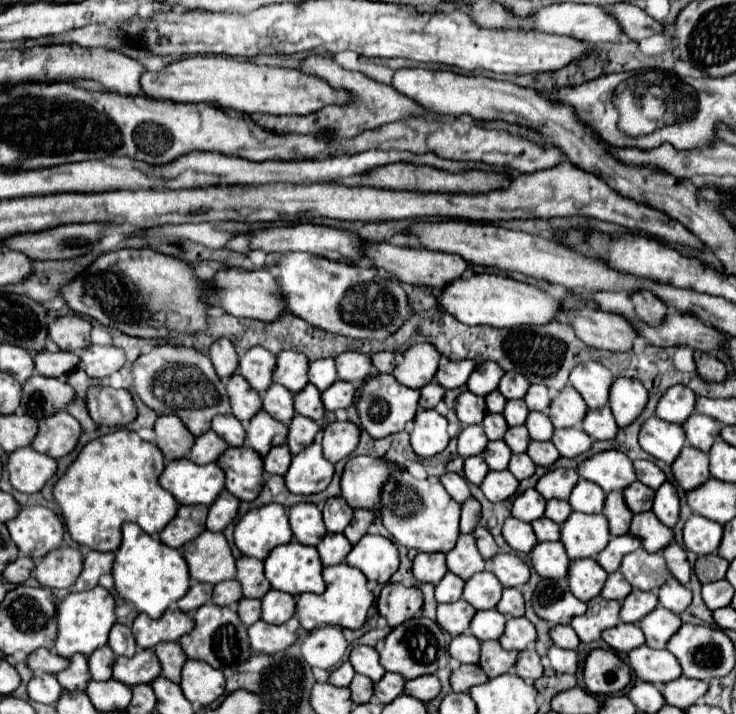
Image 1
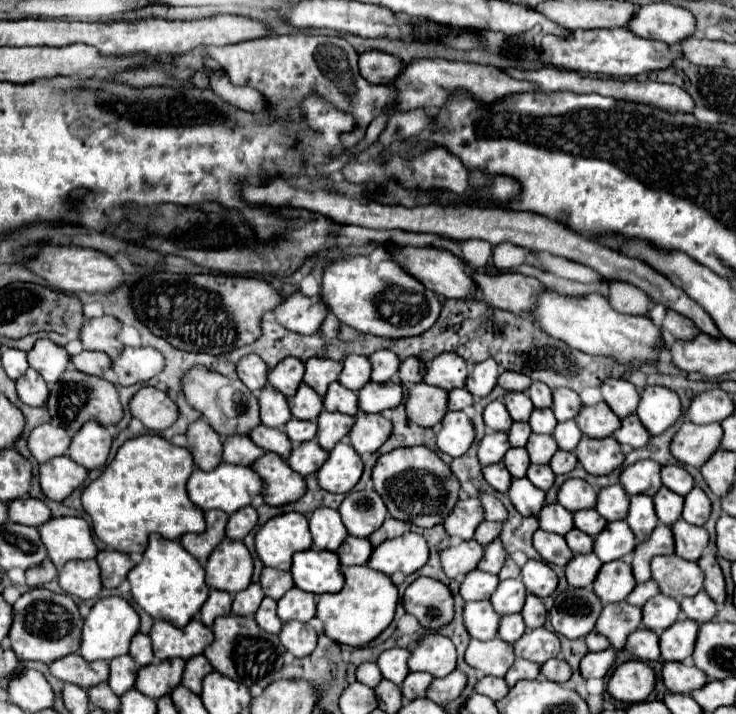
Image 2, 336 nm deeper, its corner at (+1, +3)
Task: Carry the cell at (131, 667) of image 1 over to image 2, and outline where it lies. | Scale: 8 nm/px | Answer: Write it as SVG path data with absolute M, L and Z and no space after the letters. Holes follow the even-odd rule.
M182 658L142 666L136 672L136 690L140 690L148 698L162 698L174 690L174 686L180 684L182 678Z

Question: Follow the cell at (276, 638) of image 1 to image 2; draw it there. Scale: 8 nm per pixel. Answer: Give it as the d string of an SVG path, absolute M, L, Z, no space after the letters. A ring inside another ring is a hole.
M284 622L282 632L278 634L282 646L294 654L294 656L306 656L312 654L316 646L316 630L312 630L308 624L302 622Z

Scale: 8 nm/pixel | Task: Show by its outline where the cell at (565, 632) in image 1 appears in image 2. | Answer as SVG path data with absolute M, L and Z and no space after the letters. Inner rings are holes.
M598 632L588 634L588 636L584 638L584 642L586 642L588 650L592 650L592 652L598 652L598 650L604 650L604 648L610 646L610 642L606 642L606 638L602 638L602 634L598 634Z

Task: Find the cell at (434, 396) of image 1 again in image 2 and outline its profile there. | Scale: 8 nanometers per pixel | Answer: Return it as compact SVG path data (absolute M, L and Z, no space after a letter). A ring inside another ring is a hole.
M454 388L448 392L448 410L462 410L472 406L472 394L466 388Z

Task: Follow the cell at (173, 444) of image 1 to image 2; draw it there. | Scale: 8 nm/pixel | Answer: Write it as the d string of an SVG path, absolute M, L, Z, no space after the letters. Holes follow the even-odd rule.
M192 422L186 430L186 440L186 448L200 470L212 470L222 462L222 440L210 430L208 422Z

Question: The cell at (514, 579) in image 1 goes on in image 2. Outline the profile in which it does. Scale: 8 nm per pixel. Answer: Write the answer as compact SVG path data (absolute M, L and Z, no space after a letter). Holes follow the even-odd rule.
M528 560L522 566L522 574L520 574L526 590L534 596L546 598L550 596L556 586L558 586L558 578L552 572L552 568L548 564L544 564L542 560Z

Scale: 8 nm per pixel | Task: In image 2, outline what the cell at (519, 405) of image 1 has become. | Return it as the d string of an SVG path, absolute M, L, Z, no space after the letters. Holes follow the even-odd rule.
M534 408L532 414L530 414L528 424L530 424L532 432L536 432L536 434L552 434L558 420L554 418L550 408Z

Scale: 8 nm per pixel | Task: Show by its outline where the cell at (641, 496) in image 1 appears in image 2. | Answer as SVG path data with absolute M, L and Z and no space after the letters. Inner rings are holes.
M664 486L654 494L654 508L656 508L656 516L660 522L664 524L672 524L680 518L682 514L682 496L674 494L672 490L666 490Z

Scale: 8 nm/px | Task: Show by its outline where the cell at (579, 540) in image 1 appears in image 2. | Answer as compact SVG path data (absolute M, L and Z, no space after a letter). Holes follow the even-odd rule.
M624 520L608 522L606 528L594 538L594 554L602 562L612 562L618 560L626 554L630 554L636 546L634 534L630 534L630 528L626 526Z

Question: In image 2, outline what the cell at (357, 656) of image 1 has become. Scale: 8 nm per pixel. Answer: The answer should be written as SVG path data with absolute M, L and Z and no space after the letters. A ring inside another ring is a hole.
M390 648L390 650L382 652L380 658L376 660L382 676L384 676L386 680L394 682L394 684L400 684L400 682L406 678L406 674L410 672L408 666L406 666L408 654L410 654L410 652L404 650L404 648Z

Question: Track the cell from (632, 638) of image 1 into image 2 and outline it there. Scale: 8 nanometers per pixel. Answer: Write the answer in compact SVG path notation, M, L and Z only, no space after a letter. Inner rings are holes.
M646 628L634 630L624 646L632 656L638 660L650 662L650 660L660 660L660 650L658 650L658 634Z

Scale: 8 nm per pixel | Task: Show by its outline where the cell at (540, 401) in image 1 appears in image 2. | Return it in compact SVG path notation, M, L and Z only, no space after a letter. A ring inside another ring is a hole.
M570 388L552 390L552 412L558 422L574 418L578 414L580 406L582 406L582 402L574 390L570 390Z

